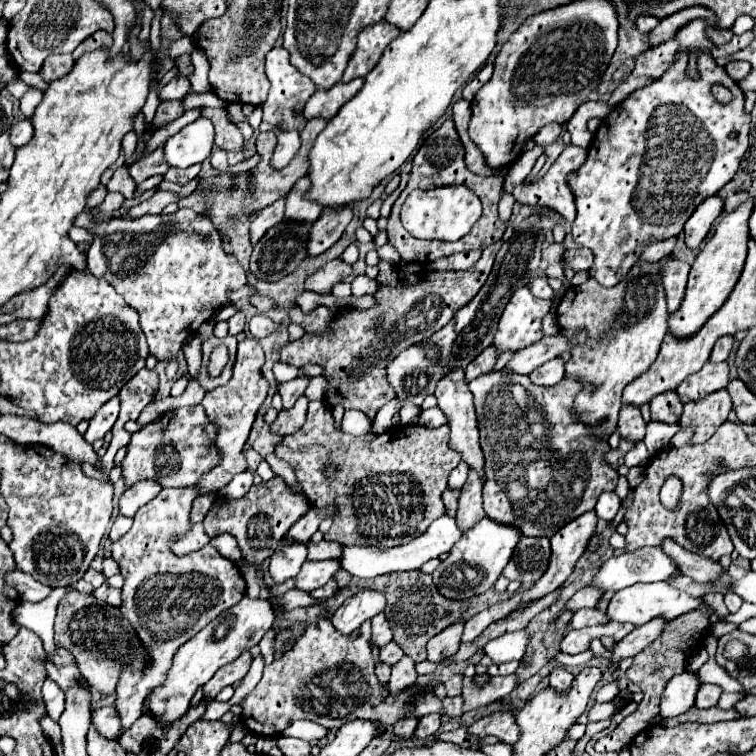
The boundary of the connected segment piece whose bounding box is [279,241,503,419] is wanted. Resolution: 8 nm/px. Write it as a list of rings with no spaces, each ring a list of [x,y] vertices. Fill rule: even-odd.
[[[497,241],[489,247],[485,247],[481,259],[471,269],[465,269],[465,271],[421,271],[421,273],[415,273],[415,275],[407,275],[407,273],[395,269],[393,265],[381,261],[379,263],[379,291],[375,295],[377,305],[373,309],[367,309],[367,311],[343,309],[341,313],[337,313],[337,317],[331,325],[333,333],[329,333],[329,335],[303,335],[297,341],[287,341],[287,345],[283,345],[279,349],[279,357],[285,363],[297,365],[297,367],[303,367],[303,365],[309,365],[309,363],[323,365],[325,367],[325,377],[329,379],[329,387],[327,387],[327,393],[325,393],[325,403],[327,405],[343,405],[345,409],[359,409],[367,417],[373,419],[377,409],[383,407],[385,403],[389,403],[395,397],[393,387],[389,387],[389,383],[385,379],[385,367],[387,367],[389,359],[393,355],[399,355],[407,347],[429,339],[445,323],[449,323],[449,319],[461,307],[465,307],[473,299],[473,295],[477,295],[477,291],[483,287],[485,279],[489,277],[489,271],[493,267],[493,259],[495,259],[497,251],[501,249],[501,245],[503,245],[503,241]],[[377,315],[383,317],[383,331],[381,333],[375,333]]]

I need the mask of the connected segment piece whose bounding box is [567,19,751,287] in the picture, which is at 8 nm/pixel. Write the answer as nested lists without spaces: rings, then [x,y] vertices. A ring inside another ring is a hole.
[[[693,19],[675,31],[673,39],[681,45],[675,61],[659,79],[647,83],[641,89],[635,89],[623,103],[611,109],[589,145],[585,163],[567,175],[567,183],[577,205],[577,217],[573,221],[571,233],[575,243],[593,251],[595,263],[589,273],[603,287],[613,287],[623,279],[621,263],[629,253],[639,253],[643,247],[655,241],[679,235],[695,207],[705,197],[715,195],[725,183],[729,183],[729,179],[733,179],[749,147],[747,137],[751,119],[743,111],[743,91],[711,55],[713,41],[709,39],[707,29],[707,19]],[[693,47],[697,49],[697,67],[701,71],[701,79],[685,77],[689,53]],[[713,83],[723,83],[733,91],[733,101],[729,105],[719,105],[715,101],[709,91]]]

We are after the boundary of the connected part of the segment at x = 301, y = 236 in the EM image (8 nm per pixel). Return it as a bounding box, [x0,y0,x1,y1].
[249,221,313,281]

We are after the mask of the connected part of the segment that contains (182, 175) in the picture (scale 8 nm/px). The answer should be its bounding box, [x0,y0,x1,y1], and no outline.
[163,165,201,185]

